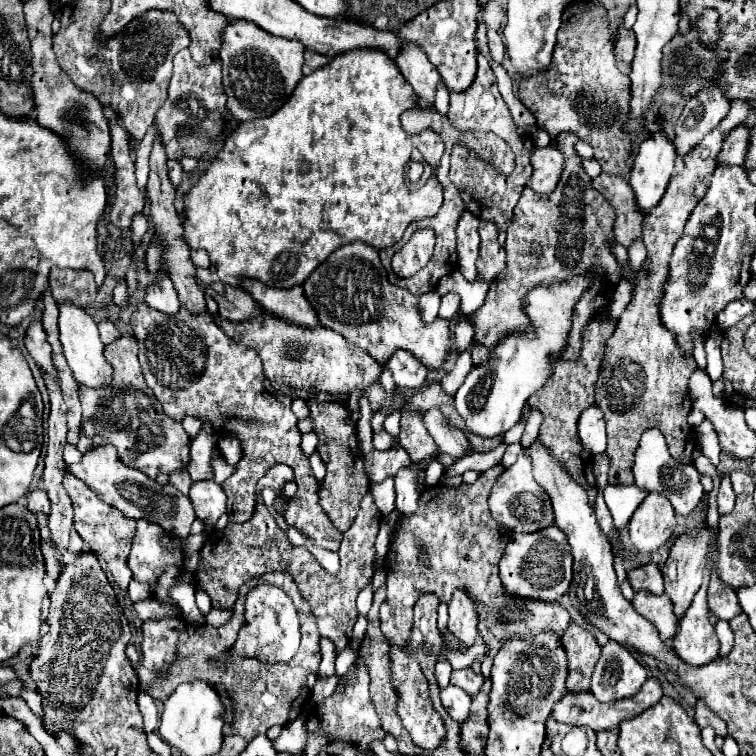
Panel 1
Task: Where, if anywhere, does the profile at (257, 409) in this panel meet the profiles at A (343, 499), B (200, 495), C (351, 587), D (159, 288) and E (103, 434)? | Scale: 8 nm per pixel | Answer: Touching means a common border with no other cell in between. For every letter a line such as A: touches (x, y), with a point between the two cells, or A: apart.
A: touches (326, 511)
B: touches (227, 496)
C: touches (270, 467)
D: touches (162, 311)
E: touches (149, 386)

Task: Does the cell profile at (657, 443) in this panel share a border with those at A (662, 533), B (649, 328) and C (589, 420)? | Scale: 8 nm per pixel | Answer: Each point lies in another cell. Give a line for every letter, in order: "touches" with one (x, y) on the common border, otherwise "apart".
A: touches (667, 499)
B: touches (667, 447)
C: apart

